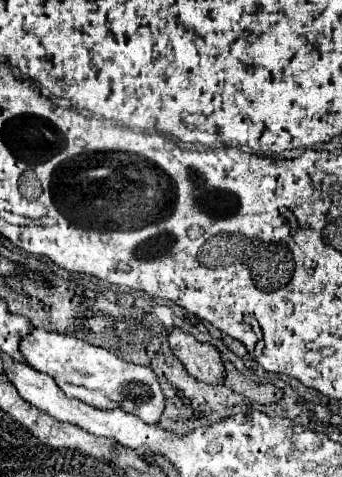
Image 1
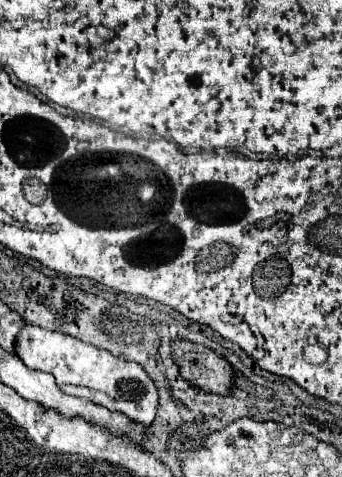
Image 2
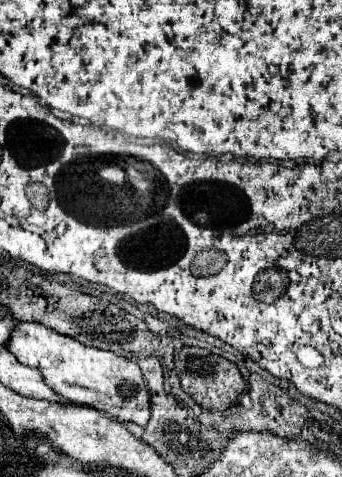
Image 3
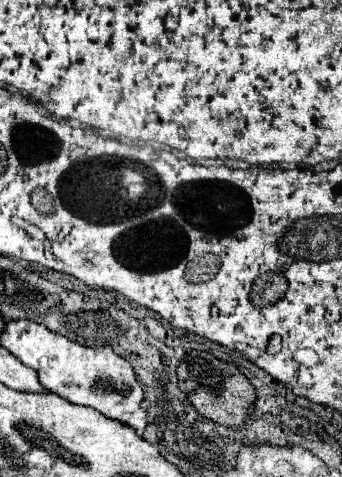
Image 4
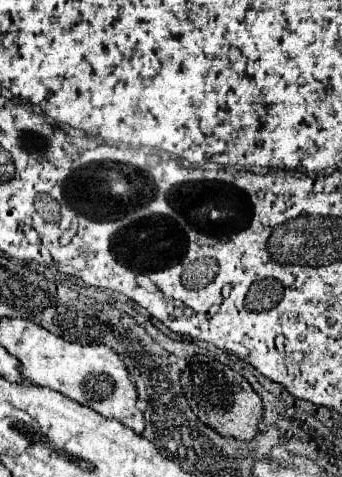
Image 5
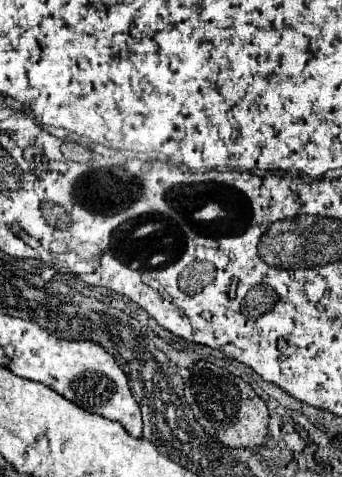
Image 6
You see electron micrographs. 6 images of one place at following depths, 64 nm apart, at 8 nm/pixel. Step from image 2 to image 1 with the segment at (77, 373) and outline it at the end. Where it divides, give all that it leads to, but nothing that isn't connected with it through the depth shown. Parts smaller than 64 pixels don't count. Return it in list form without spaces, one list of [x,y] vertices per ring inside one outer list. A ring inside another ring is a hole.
[[[32,328],[28,336],[20,340],[20,352],[28,366],[38,372],[50,374],[64,393],[72,398],[80,398],[86,404],[112,410],[120,408],[128,414],[142,418],[146,424],[156,424],[164,410],[164,394],[154,376],[154,372],[146,366],[138,366],[126,362],[112,352],[92,346],[74,336],[48,332],[40,328]]]

